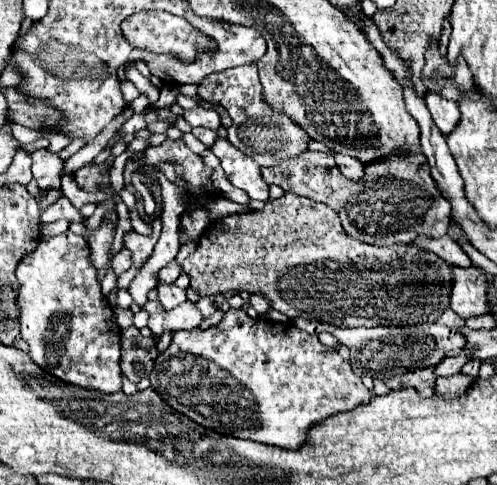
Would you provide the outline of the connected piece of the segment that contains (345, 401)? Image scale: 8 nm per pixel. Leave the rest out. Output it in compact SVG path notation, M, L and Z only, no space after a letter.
M229 310L225 312L223 320L207 330L195 328L191 332L179 332L179 360L175 352L165 352L155 360L155 368L153 368L153 376L149 378L153 390L157 390L157 394L171 406L175 408L179 414L185 414L189 420L217 432L217 434L225 434L225 436L233 436L233 438L245 438L245 440L255 440L255 442L263 442L263 444L271 444L271 446L279 446L279 448L289 448L289 450L297 450L307 442L307 434L309 428L315 424L321 424L325 418L339 414L339 412L349 412L361 404L367 404L371 400L371 392L365 388L365 384L361 382L361 378L351 370L349 362L343 360L333 348L323 346L319 342L317 336L311 336L303 330L299 330L297 326L293 326L291 322L269 322L269 320L253 320L247 316L247 312L243 310Z

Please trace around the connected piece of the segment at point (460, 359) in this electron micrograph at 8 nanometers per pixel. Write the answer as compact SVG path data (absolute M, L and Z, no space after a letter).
M471 348L469 350L461 350L459 356L455 358L445 358L443 362L437 364L437 376L451 376L451 374L459 374L461 368L471 360Z

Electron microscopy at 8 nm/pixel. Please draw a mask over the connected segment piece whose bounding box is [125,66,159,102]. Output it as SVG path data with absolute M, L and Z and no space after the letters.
M133 66L133 68L127 68L127 70L125 70L125 76L127 76L127 80L131 80L131 82L137 86L137 90L139 90L141 94L147 94L151 102L155 102L155 100L159 98L159 90L157 90L157 88L149 82L149 78L145 78L135 66Z

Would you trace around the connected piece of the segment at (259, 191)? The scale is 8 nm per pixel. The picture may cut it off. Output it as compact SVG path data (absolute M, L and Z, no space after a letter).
M217 138L211 150L221 160L221 166L233 186L247 192L251 200L269 202L269 184L263 180L261 168L249 156L233 148L225 138Z

